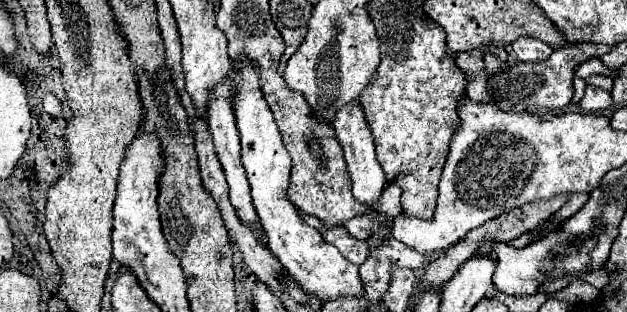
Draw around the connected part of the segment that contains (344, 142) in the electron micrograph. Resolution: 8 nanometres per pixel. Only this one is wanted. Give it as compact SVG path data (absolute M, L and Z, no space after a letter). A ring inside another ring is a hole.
M353 100L351 104L345 104L343 108L339 108L339 112L335 112L335 120L331 120L337 140L343 146L345 152L345 162L347 162L347 170L353 182L353 196L363 202L363 204L375 204L383 192L383 184L385 174L375 158L375 142L371 138L371 128L363 116L363 106L359 100Z

